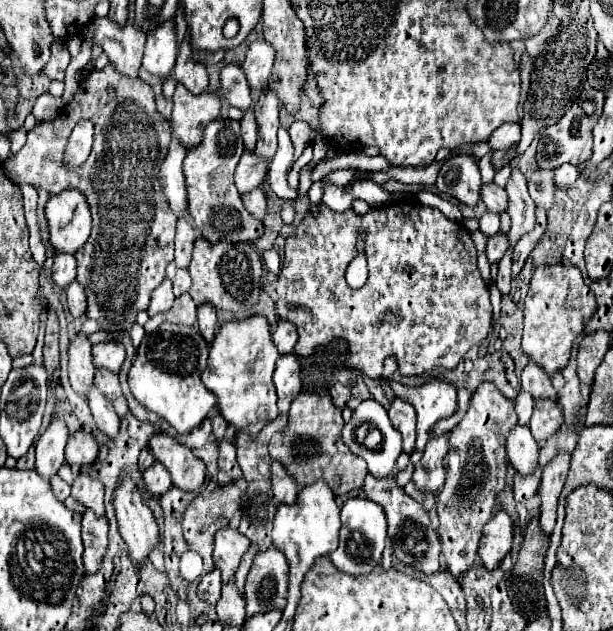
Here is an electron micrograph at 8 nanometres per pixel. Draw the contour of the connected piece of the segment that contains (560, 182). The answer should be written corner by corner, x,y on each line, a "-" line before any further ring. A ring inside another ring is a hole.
560,165
554,171
554,185
556,187
572,187
578,177
580,177
578,167
574,167
574,165

